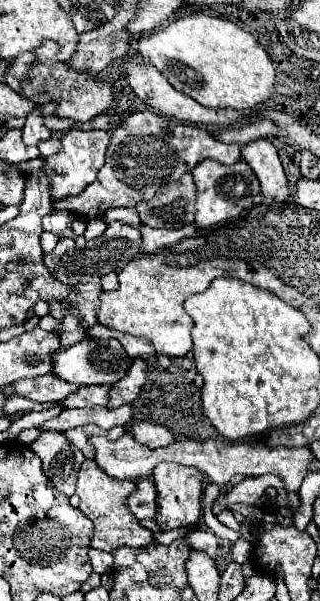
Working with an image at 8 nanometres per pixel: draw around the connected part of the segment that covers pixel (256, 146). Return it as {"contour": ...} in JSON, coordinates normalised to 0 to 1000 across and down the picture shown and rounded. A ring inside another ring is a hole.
{"contour":[[[800,231],[756,245],[756,265],[788,278],[813,301],[813,318],[844,331],[900,328],[900,301],[869,265],[863,245],[838,231]]]}

